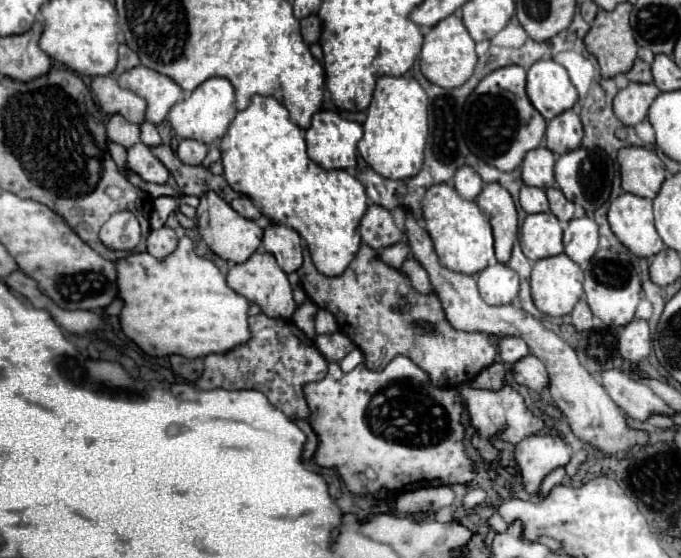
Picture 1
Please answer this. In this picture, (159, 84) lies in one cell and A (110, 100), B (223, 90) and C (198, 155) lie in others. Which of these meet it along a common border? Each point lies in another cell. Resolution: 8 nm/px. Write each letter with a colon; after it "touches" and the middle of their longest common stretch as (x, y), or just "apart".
A: touches (134, 93)
B: touches (173, 105)
C: apart

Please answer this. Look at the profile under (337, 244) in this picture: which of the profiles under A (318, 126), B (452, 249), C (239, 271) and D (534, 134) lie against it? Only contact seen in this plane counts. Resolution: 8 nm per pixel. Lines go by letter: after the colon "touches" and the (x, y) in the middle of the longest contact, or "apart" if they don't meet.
A: touches (316, 163)
B: apart
C: apart
D: apart

